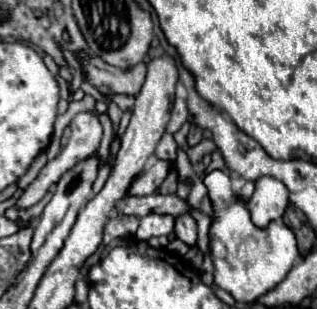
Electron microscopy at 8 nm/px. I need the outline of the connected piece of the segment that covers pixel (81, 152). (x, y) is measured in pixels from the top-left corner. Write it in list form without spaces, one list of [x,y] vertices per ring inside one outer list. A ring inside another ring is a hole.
[[[79,113],[71,121],[71,137],[69,143],[61,149],[61,153],[51,159],[39,173],[39,177],[23,191],[23,209],[35,205],[41,195],[47,193],[49,185],[57,183],[59,177],[69,171],[75,163],[91,157],[99,147],[99,119],[91,113]],[[31,199],[31,201],[29,201]],[[37,199],[37,201],[33,201]]]

